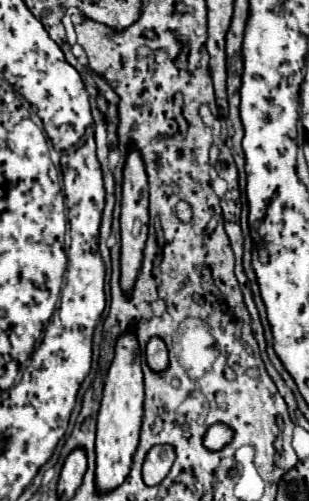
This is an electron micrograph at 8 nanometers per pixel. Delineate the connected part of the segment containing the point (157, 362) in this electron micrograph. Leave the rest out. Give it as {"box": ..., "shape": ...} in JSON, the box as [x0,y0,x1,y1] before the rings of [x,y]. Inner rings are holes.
{"box":[147,337,167,371],"shape":[[[153,337],[147,345],[147,363],[153,371],[161,371],[167,365],[167,347],[159,337]]]}

